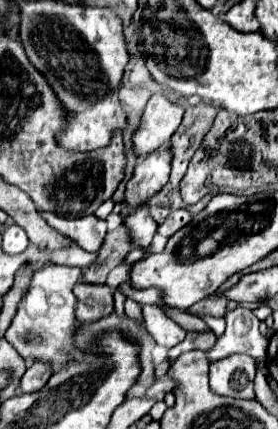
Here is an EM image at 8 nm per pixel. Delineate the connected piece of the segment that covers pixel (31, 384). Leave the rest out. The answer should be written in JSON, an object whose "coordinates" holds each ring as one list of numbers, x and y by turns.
{"coordinates":[[35,361,21,377,21,385,19,385,21,393,35,393,35,391,43,389,51,375,53,375,53,367,49,363]]}

